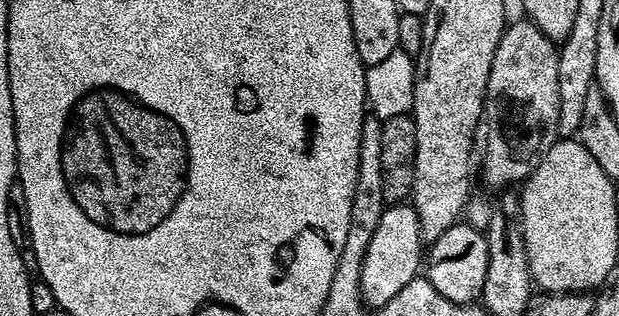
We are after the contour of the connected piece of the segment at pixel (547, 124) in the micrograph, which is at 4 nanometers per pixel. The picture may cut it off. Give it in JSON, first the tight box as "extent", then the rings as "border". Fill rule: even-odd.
{"extent":[482,20,560,192],"border":[[[521,20],[522,22],[511,21],[507,25],[506,31],[500,36],[500,44],[496,44],[496,56],[492,56],[492,68],[488,72],[488,84],[486,85],[486,105],[484,107],[484,130],[486,126],[486,155],[482,158],[482,178],[491,186],[495,192],[501,191],[503,188],[509,187],[510,182],[521,184],[529,178],[530,173],[537,168],[540,160],[548,152],[548,148],[552,148],[552,144],[559,141],[560,135],[558,125],[560,124],[560,84],[558,83],[558,46],[552,40],[548,40],[548,36],[544,36],[544,32],[540,32],[540,28],[536,28],[536,24],[529,20]]]}

